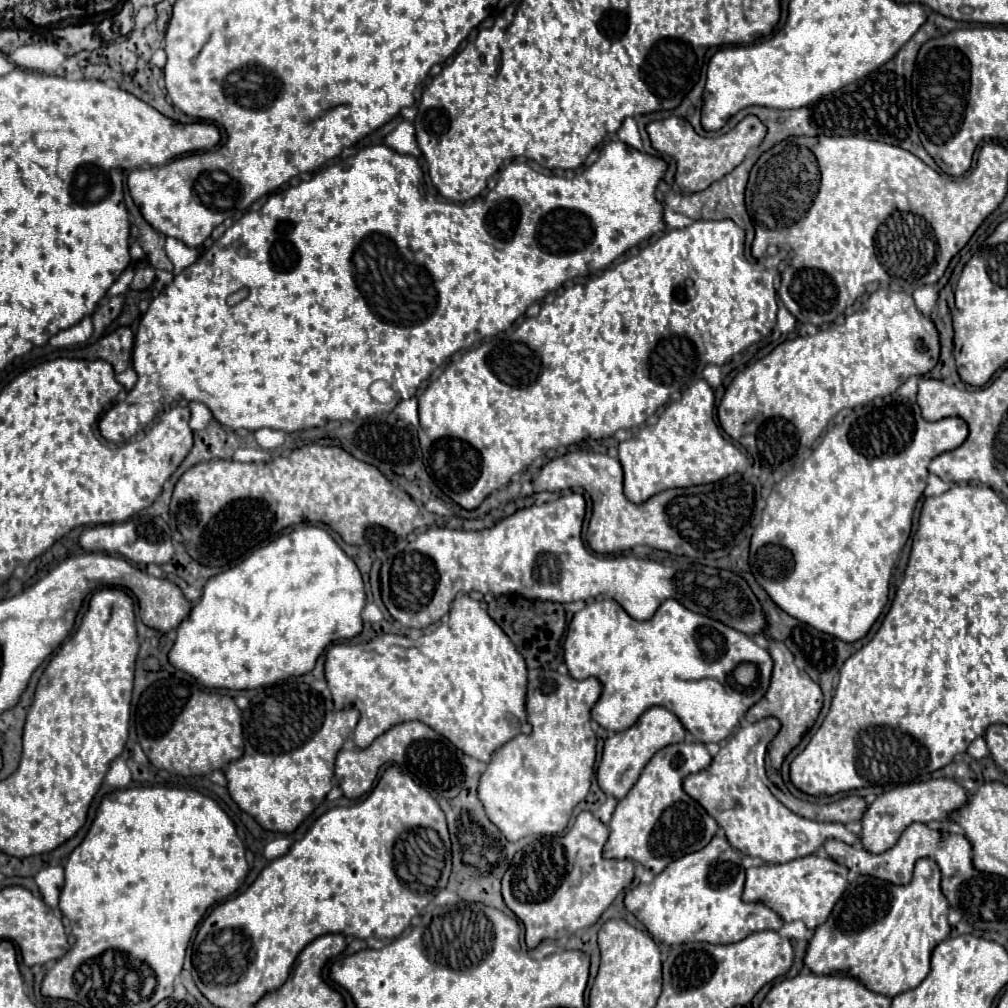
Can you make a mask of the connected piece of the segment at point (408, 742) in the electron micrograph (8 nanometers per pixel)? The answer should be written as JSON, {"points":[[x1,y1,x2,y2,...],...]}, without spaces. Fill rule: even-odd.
{"points":[[407,721,391,727,387,733,377,737,367,749,339,751,335,761,335,777,347,799,359,799,373,787,373,782,381,765,397,763,405,773,413,777,415,783,423,785,429,793,443,797,455,797,463,789,463,753,449,743,445,737,435,733,421,721]]}

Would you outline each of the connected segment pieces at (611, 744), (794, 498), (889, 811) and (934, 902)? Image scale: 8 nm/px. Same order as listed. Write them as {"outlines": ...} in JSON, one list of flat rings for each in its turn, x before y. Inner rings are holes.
{"outlines":[[[651,707,647,711,649,713,643,713,633,727,629,727,627,731,615,733,613,737,609,737,605,741,603,757,601,757,601,763,597,767,597,781,599,781,599,787,607,795,613,795,615,799,623,799,629,793,629,789,639,779,647,761,659,749,673,745,673,743,681,743,685,739,685,729,683,729,681,721,673,713,667,713,665,707]],[[885,397,879,401,873,401,869,405,857,407,853,409,841,425,827,425,823,429,823,433,819,435,819,439,811,445,811,449,807,451,803,465,791,473,787,473,779,483,775,483,775,487,771,489,771,495,767,497,767,505,763,509,763,519,759,523,759,527,755,529,753,537,751,537,751,573,755,575,757,583,769,593,769,597,791,617,823,631,823,633,831,633,833,637,839,637,841,641,853,643,857,639,863,639,869,629,873,627,873,623,879,619,879,615,883,613,883,607,887,605,889,599,889,579,891,579,891,571,895,567,895,561,899,559,899,553,903,549,903,545,909,539,911,533,911,517,913,517,913,509,919,501,919,497,923,495,923,489,927,485,927,477,929,477,929,461,945,451,953,451,957,449,969,435,969,427,961,417,947,417,941,421,925,421,921,417,919,405,909,401,909,399,895,399,895,397]],[[931,779,925,783,911,783,905,787,895,787,883,795,877,797,875,803,871,803,861,819,863,831,861,831,861,845,871,853,883,853,891,849,901,833,911,823,929,823,929,821,947,821,951,813,957,813,965,803,969,801,969,793,965,787,961,787,955,779]],[[919,859,911,883,893,885,857,877,809,941,805,965,817,975,853,977,873,993,895,997,929,975,931,951,949,937,949,905,941,893,941,873,933,859]]]}

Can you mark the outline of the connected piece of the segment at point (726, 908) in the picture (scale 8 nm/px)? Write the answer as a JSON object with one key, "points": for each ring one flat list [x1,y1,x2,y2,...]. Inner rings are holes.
{"points":[[717,833,701,851,683,855,671,861,655,879,647,885,637,885,625,893,625,907,647,927,655,941,673,945,673,943,689,943,689,941,707,941,707,943,737,943,751,933,757,931,779,931,783,927,783,919,769,909,767,905,743,903,743,883,745,871,741,867,741,855,729,845,723,833]]}

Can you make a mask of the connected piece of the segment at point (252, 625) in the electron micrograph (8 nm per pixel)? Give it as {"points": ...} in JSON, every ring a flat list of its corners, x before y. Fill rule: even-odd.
{"points":[[302,523,291,533,253,551,237,567,207,581,201,601,193,605,189,617,177,629,169,663,209,689,257,689,273,685,309,673,331,643,357,637,363,629,363,609,365,589,357,565,343,553,324,526]]}

